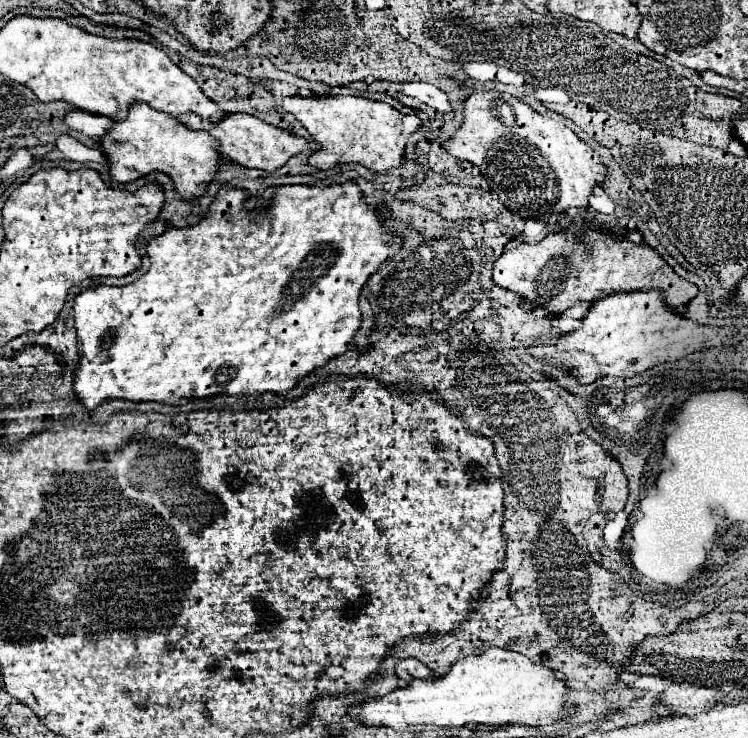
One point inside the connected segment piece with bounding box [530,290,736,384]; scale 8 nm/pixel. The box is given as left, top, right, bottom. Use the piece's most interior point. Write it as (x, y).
(625, 333)

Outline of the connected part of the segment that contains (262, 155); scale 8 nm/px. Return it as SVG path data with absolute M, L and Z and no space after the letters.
M226 114L220 122L216 122L208 130L208 134L218 140L218 144L220 144L218 150L224 158L228 158L236 164L242 164L246 168L262 168L266 172L274 172L276 168L284 166L288 162L288 158L298 152L320 148L320 146L316 146L316 142L308 142L304 138L298 138L298 136L294 136L282 128L270 126L250 114Z

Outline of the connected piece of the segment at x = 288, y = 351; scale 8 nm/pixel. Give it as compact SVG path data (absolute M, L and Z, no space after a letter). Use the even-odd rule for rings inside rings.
M354 180L344 184L330 184L330 186L278 186L274 196L266 208L266 214L260 210L248 210L244 204L248 202L248 192L244 188L230 188L222 186L216 194L214 202L208 208L208 214L200 218L196 224L186 228L168 228L166 232L152 236L146 244L146 254L150 258L150 268L142 274L136 282L126 286L96 286L86 288L74 298L74 320L76 320L76 334L78 334L78 354L80 366L74 378L74 392L86 408L96 408L110 398L124 398L124 400L156 400L162 404L178 406L182 398L204 398L214 394L264 394L276 392L286 394L294 384L312 372L318 366L324 366L326 360L340 356L346 352L348 342L360 328L360 308L358 296L368 282L368 278L378 270L378 266L392 254L398 254L402 248L402 236L390 232L382 220L390 214L386 204L378 208L366 204L362 190Z

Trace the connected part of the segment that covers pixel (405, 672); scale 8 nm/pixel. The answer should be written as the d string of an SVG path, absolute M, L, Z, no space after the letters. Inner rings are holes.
M400 658L396 662L396 676L410 682L412 678L432 678L432 672L416 658Z

